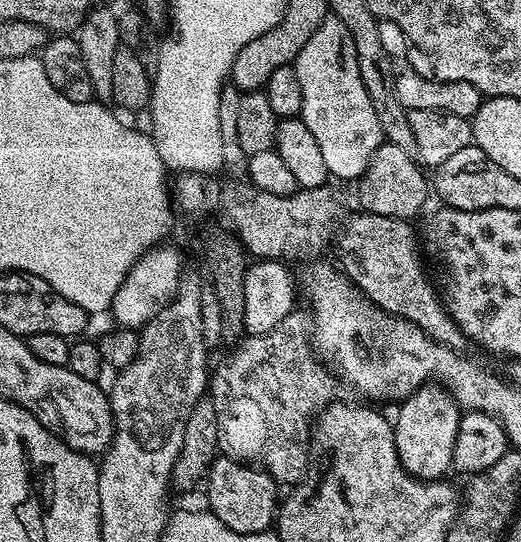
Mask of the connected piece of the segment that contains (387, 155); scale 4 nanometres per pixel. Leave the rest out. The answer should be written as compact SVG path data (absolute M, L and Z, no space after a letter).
M383 142L376 149L365 175L360 180L362 203L366 206L363 208L372 215L414 221L421 213L426 198L432 195L432 187L425 173L427 174L411 152L400 149L400 145Z

